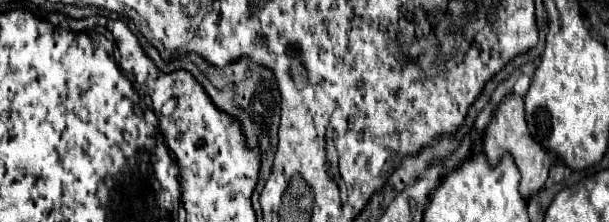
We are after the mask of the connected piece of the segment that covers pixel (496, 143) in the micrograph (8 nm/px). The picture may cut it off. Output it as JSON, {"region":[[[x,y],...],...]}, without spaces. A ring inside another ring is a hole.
{"region":[[[509,94],[501,100],[499,108],[495,110],[487,130],[485,130],[485,140],[483,140],[483,152],[489,160],[489,164],[497,164],[505,152],[509,152],[515,158],[515,164],[521,172],[521,196],[523,198],[531,198],[533,194],[537,194],[551,170],[551,156],[545,148],[541,148],[537,144],[537,140],[531,138],[531,132],[527,128],[527,120],[525,120],[525,106],[523,106],[523,96],[517,94]]]}

